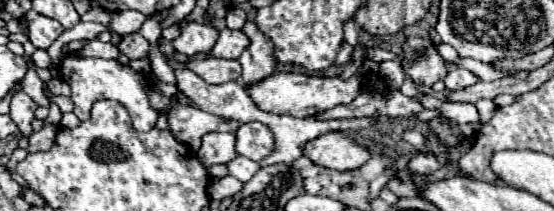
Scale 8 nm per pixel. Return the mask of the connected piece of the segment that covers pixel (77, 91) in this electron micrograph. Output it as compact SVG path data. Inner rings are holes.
M66 55L60 63L60 77L70 85L72 91L72 101L74 101L74 113L80 121L86 121L90 117L90 109L94 105L94 101L98 99L116 99L118 103L122 103L130 117L132 117L132 125L136 131L150 131L156 125L158 119L158 111L150 105L150 99L146 95L146 87L150 87L148 79L144 73L140 73L140 83L138 75L132 67L124 67L120 61L116 59L96 59L96 57L80 57L80 55Z

